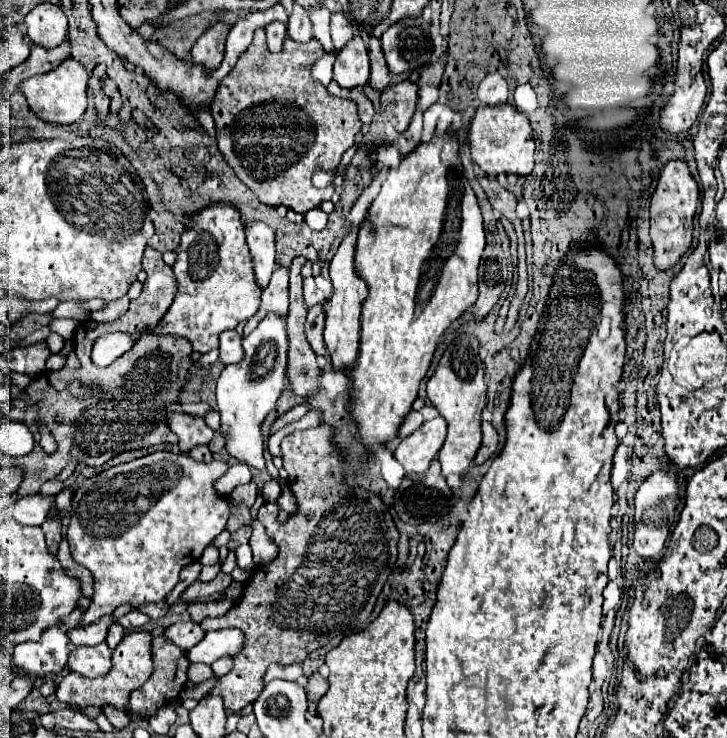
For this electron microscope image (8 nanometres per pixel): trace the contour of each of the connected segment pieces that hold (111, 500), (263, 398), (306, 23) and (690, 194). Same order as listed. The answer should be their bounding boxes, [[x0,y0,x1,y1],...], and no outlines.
[[68,452,230,624],[216,312,288,470],[288,4,312,42],[650,160,698,270]]

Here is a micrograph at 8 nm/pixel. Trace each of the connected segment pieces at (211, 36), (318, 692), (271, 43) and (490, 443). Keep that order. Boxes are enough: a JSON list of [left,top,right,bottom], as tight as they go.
[[192,22,232,70],[306,672,328,714],[264,20,286,52],[476,422,498,464]]

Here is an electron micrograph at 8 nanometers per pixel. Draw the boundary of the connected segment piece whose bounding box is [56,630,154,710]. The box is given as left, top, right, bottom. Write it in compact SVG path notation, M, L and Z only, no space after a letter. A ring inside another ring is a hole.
M134 630L128 632L122 642L118 644L118 648L112 652L112 670L106 676L100 676L96 680L86 680L84 676L78 674L68 674L60 680L58 688L56 688L56 696L60 702L64 704L76 704L80 708L86 706L104 706L104 704L112 704L118 710L124 710L128 696L132 690L140 688L152 674L152 634L146 630Z

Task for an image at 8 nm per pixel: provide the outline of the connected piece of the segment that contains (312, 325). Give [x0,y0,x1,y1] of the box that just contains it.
[306,304,326,356]

